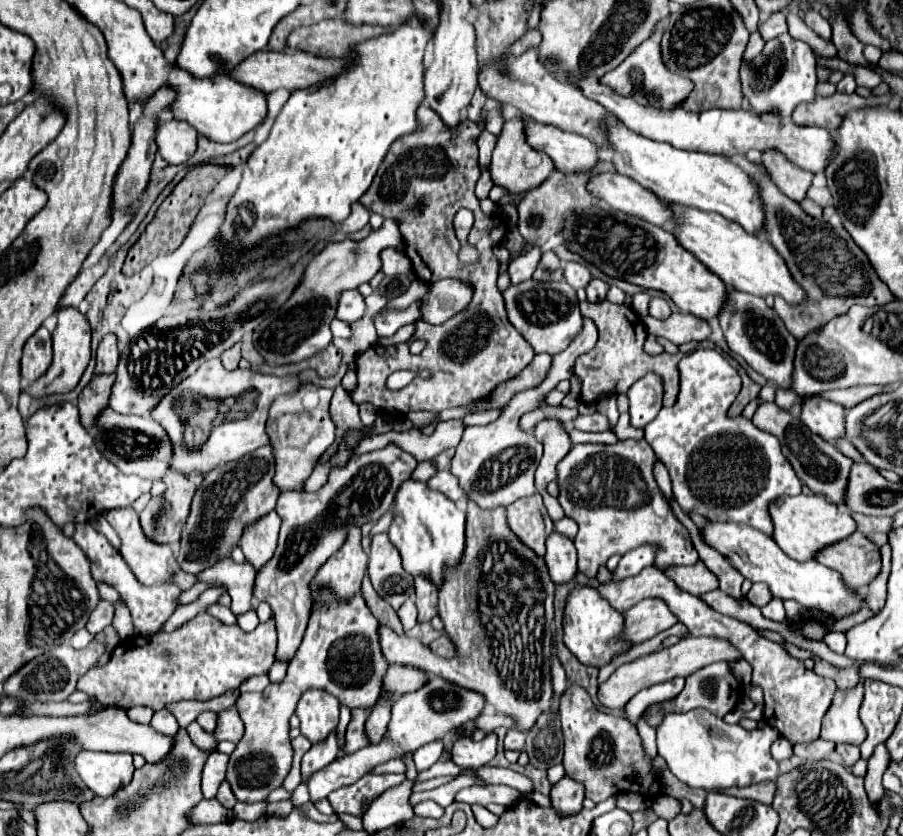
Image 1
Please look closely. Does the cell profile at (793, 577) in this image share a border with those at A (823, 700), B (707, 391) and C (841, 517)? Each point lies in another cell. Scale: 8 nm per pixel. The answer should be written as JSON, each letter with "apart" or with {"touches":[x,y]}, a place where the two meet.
{"A":"apart","B":{"touches":[744,524]},"C":{"touches":[789,555]}}

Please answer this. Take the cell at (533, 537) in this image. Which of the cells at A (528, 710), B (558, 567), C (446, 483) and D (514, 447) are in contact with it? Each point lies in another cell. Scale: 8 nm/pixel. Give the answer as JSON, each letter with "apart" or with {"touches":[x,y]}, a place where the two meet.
{"A":{"touches":[517,538]},"B":{"touches":[545,546]},"C":"apart","D":{"touches":[520,497]}}

